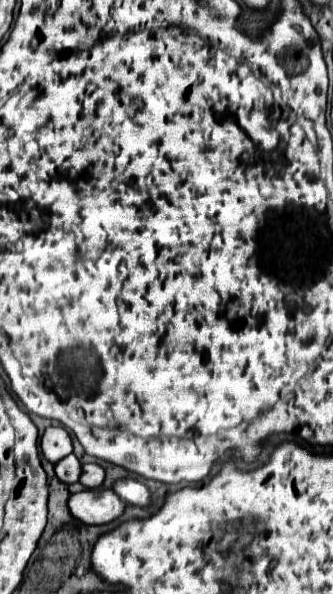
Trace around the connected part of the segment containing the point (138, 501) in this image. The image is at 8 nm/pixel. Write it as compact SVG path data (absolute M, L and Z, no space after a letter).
M131 477L117 479L111 489L115 491L115 495L119 495L127 503L133 503L133 505L139 505L139 507L149 503L149 489L143 483L131 479Z

